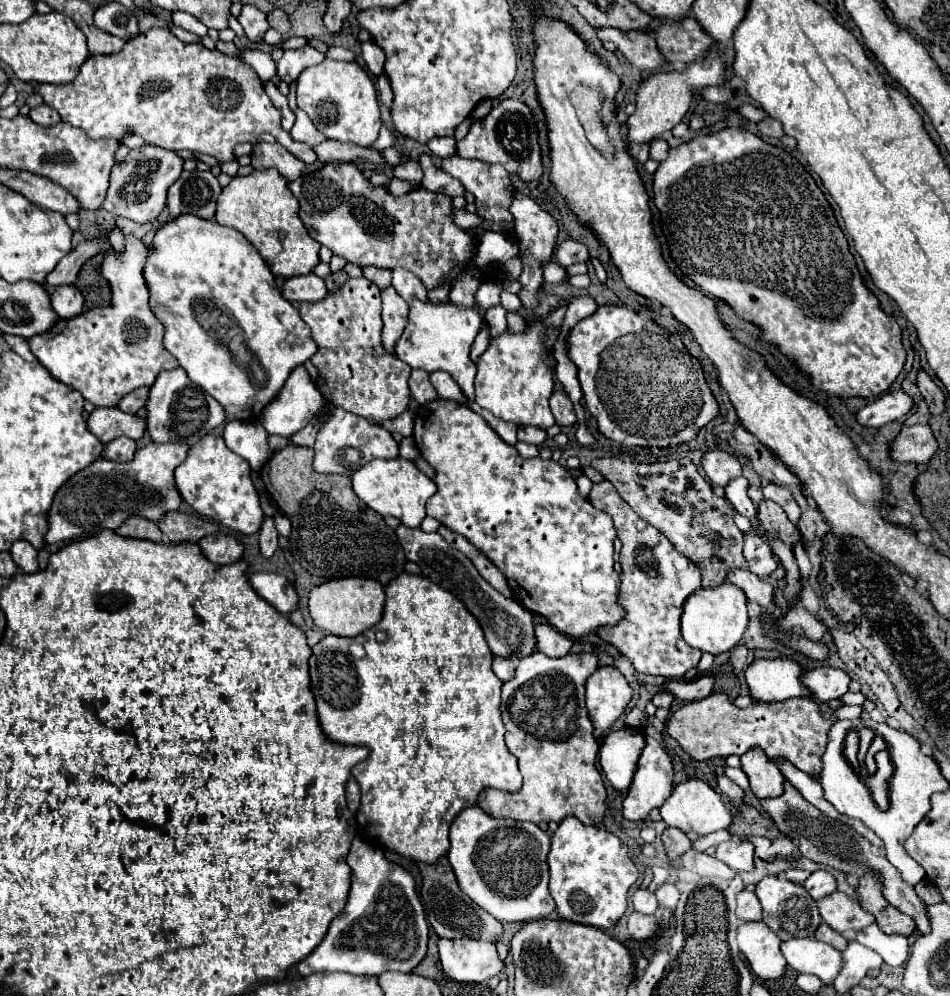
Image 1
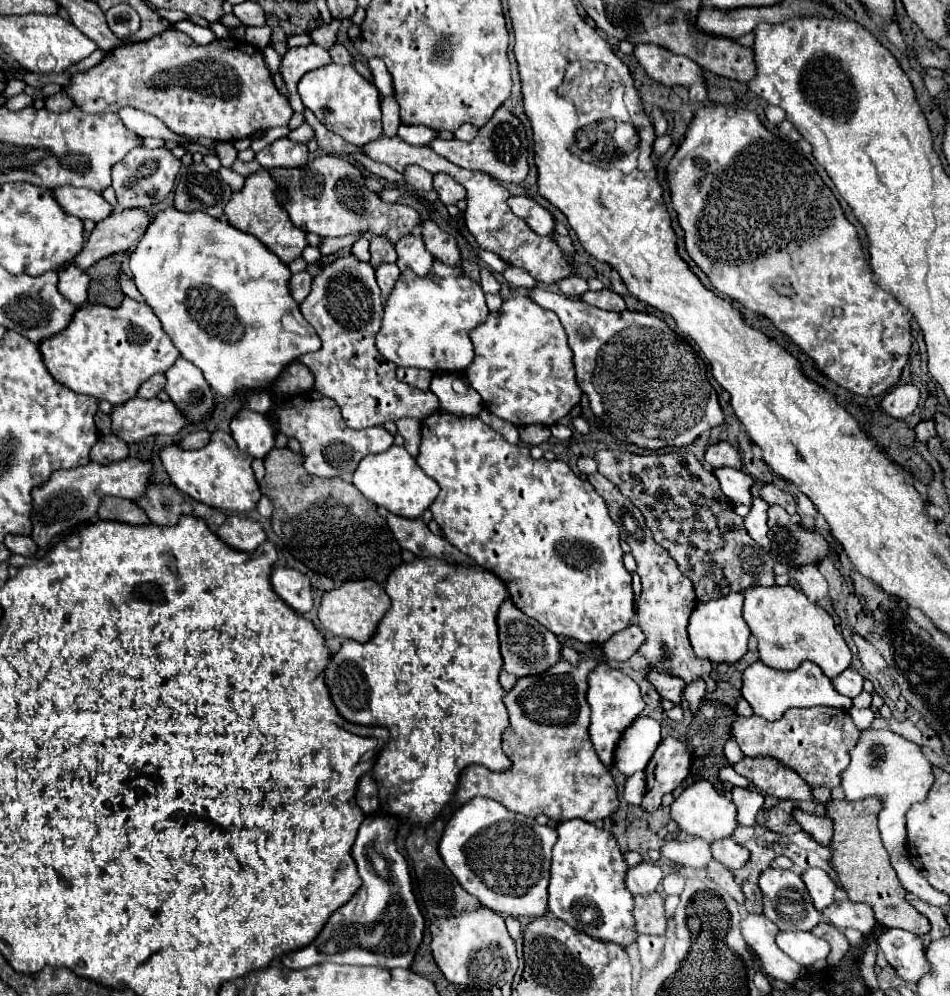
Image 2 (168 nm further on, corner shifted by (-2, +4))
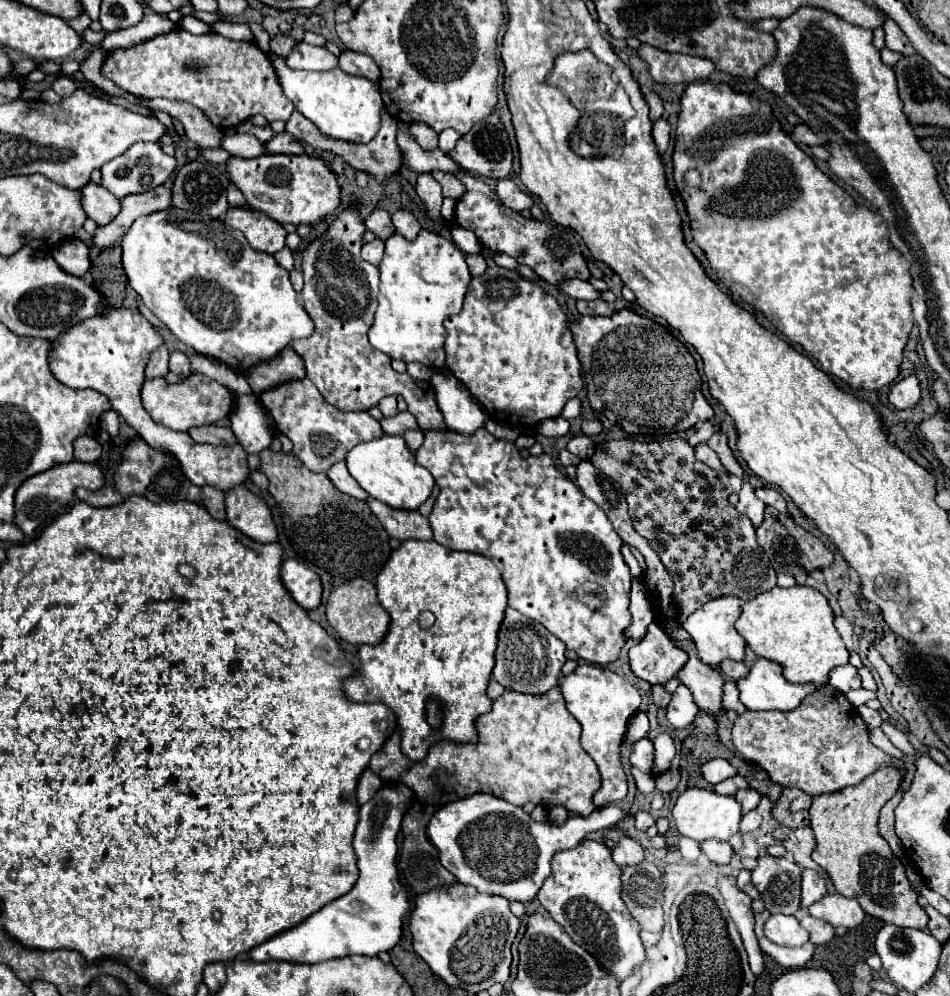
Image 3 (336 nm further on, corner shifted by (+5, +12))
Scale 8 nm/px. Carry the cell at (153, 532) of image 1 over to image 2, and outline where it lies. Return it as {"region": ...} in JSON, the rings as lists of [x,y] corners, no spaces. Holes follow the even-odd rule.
{"region":[[[104,497],[100,501],[98,517],[128,523],[128,525],[146,525],[146,523],[150,523],[150,519],[144,515],[144,511],[140,507],[136,507],[134,501],[116,499],[116,497]]]}

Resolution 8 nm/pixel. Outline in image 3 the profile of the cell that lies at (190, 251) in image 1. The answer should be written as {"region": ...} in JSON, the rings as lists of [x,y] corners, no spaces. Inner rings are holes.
{"region":[[[175,207],[139,217],[123,237],[123,269],[129,285],[141,295],[143,303],[189,351],[221,361],[239,373],[273,359],[273,355],[289,347],[291,341],[313,335],[313,321],[289,283],[289,271],[283,269],[273,255],[253,251],[241,231],[219,219],[203,219]],[[185,219],[207,223],[207,235],[185,231]]]}

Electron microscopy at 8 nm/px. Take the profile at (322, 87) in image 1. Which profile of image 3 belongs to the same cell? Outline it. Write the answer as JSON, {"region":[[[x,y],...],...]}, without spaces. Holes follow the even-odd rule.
{"region":[[[275,57],[273,67],[277,71],[283,93],[289,101],[317,125],[317,129],[333,139],[343,139],[351,143],[369,143],[381,123],[379,111],[383,107],[379,89],[365,77],[349,75],[343,69],[335,67],[333,71],[297,71],[289,69],[281,57]]]}

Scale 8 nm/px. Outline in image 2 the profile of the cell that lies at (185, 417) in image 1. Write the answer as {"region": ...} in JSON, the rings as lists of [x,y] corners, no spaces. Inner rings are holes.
{"region":[[[178,357],[166,371],[166,379],[166,393],[178,407],[182,403],[182,413],[192,421],[198,421],[214,407],[214,395],[204,375],[200,375],[200,371],[184,357]]]}

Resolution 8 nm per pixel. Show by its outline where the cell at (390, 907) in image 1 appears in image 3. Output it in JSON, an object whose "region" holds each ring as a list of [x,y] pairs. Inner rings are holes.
{"region":[[[399,785],[399,789],[391,789],[391,787],[383,787],[383,789],[379,789],[377,791],[377,795],[371,799],[371,801],[367,801],[365,805],[361,805],[361,815],[359,815],[359,823],[357,823],[357,829],[355,829],[355,837],[353,837],[353,849],[355,849],[355,855],[357,855],[357,867],[359,867],[359,879],[357,879],[357,883],[355,883],[355,887],[347,893],[347,895],[343,895],[343,897],[339,897],[339,899],[335,899],[335,901],[331,901],[331,903],[327,903],[323,909],[319,909],[317,913],[313,913],[309,919],[305,919],[299,927],[293,927],[293,929],[289,929],[289,931],[285,931],[285,933],[281,933],[281,935],[275,935],[273,939],[269,939],[269,941],[265,941],[265,943],[261,943],[261,947],[255,947],[249,955],[251,955],[251,959],[255,959],[255,961],[269,961],[269,959],[279,959],[279,961],[295,961],[295,963],[319,963],[319,961],[327,961],[327,959],[339,959],[339,957],[347,957],[347,955],[365,955],[365,957],[377,957],[379,953],[389,953],[397,943],[399,943],[399,939],[401,939],[401,931],[403,931],[403,917],[407,915],[407,911],[409,911],[409,899],[407,899],[407,891],[405,891],[405,887],[401,885],[401,881],[399,881],[399,871],[397,871],[397,863],[395,863],[395,859],[397,859],[397,843],[395,843],[395,839],[397,839],[397,831],[399,831],[399,827],[401,827],[401,819],[403,819],[403,809],[399,809],[399,803],[411,803],[411,799],[413,799],[413,791],[409,789],[409,787],[405,787],[405,785]],[[353,901],[359,901],[359,907],[353,907]]]}

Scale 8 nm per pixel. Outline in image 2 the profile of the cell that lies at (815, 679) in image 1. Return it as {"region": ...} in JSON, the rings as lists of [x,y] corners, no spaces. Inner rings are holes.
{"region":[[[846,669],[844,673],[840,673],[836,679],[832,679],[834,687],[838,693],[846,695],[846,697],[856,697],[862,693],[862,683],[864,683],[864,677],[860,673],[854,673],[850,669]]]}

